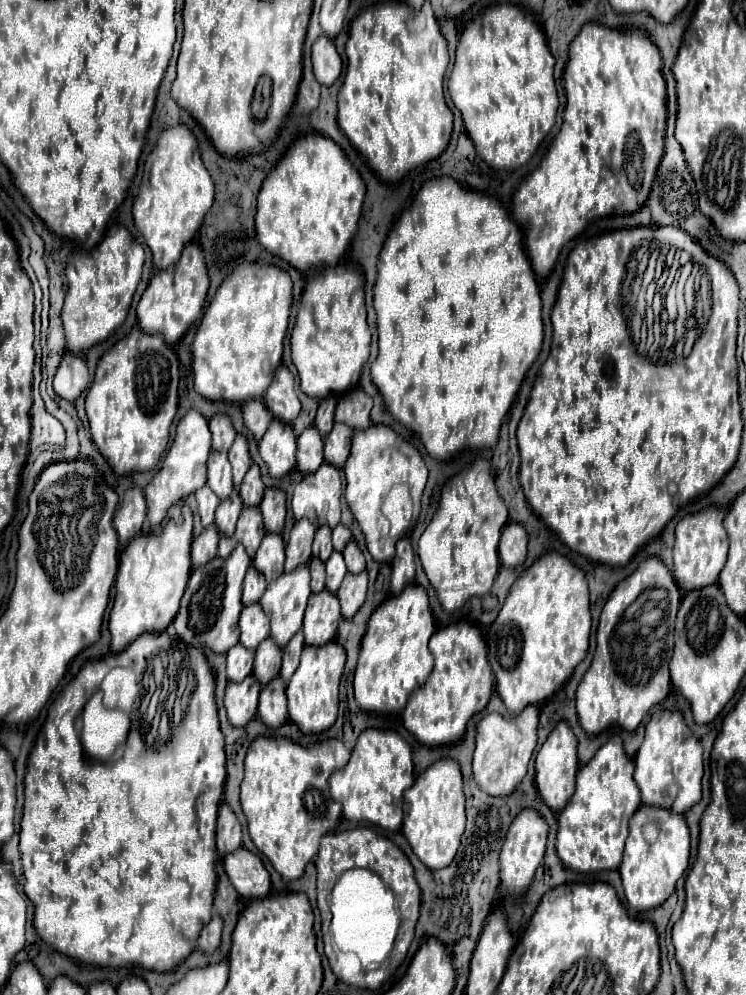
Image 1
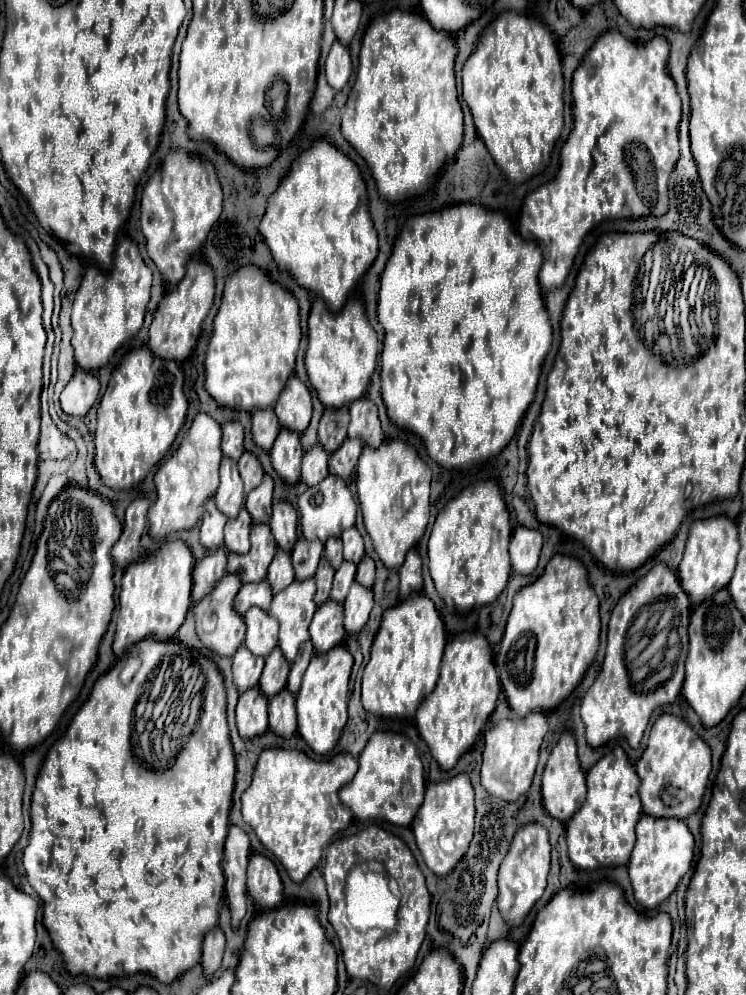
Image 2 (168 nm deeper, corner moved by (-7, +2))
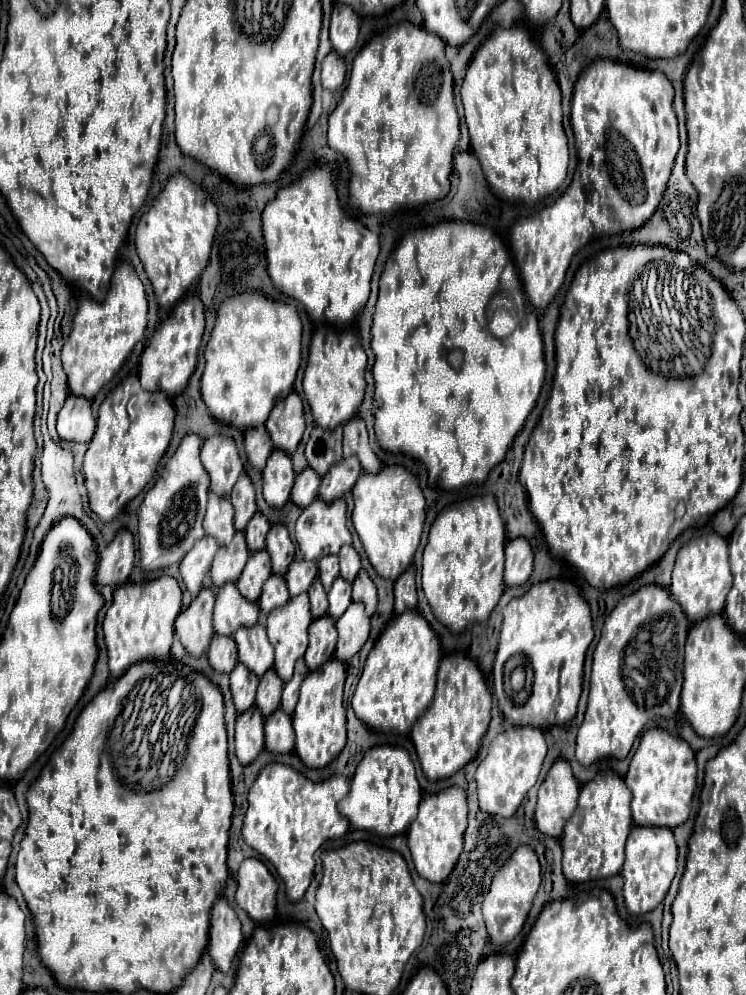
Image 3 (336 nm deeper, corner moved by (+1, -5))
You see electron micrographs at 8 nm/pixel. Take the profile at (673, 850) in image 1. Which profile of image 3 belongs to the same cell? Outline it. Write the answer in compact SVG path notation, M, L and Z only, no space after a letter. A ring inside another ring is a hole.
M632 827L626 843L626 861L622 867L626 909L632 915L644 915L660 905L670 889L678 867L678 845L674 833L666 827Z

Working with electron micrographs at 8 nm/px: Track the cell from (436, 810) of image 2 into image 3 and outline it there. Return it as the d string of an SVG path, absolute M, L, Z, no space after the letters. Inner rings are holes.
M448 787L440 793L426 795L420 803L420 811L416 817L416 827L410 827L408 831L408 847L416 865L416 871L430 883L442 883L452 867L456 865L456 859L462 851L462 837L466 831L466 817L468 817L468 803L464 789L460 787Z

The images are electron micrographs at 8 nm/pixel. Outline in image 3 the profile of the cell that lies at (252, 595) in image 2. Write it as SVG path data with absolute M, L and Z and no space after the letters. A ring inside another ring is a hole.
M226 583L216 591L214 605L214 631L220 635L234 635L242 625L256 625L262 619L258 601L248 601L240 595L234 583Z

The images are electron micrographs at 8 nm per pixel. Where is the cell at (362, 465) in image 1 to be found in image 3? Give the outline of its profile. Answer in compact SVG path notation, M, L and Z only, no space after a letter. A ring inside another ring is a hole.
M386 465L376 475L368 475L366 471L362 471L360 479L352 487L352 497L352 523L372 567L384 579L398 579L412 563L426 519L426 505L418 485L418 477L404 465Z

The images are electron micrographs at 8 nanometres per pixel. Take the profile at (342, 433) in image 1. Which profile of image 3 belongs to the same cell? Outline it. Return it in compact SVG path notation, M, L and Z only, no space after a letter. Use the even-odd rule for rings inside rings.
M356 455L342 459L340 463L336 463L324 477L322 477L322 485L320 485L320 497L324 501L332 501L336 497L342 497L346 491L352 489L352 485L356 483L358 475L360 475L360 463L356 459Z

